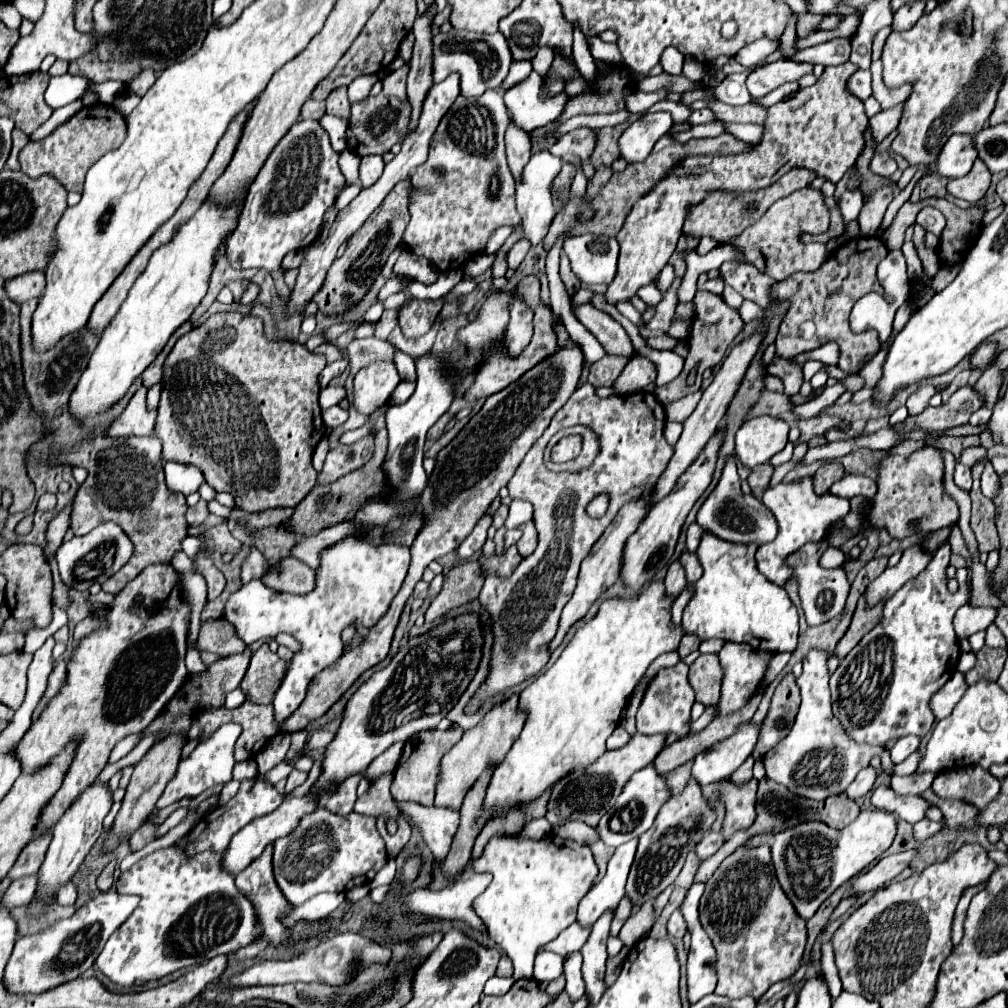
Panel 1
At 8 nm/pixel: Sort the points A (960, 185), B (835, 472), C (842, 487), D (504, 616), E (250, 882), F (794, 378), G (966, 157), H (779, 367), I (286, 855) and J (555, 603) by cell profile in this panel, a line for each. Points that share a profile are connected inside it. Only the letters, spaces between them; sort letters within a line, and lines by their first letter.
A
B
C
D J
E
F H
G
I

